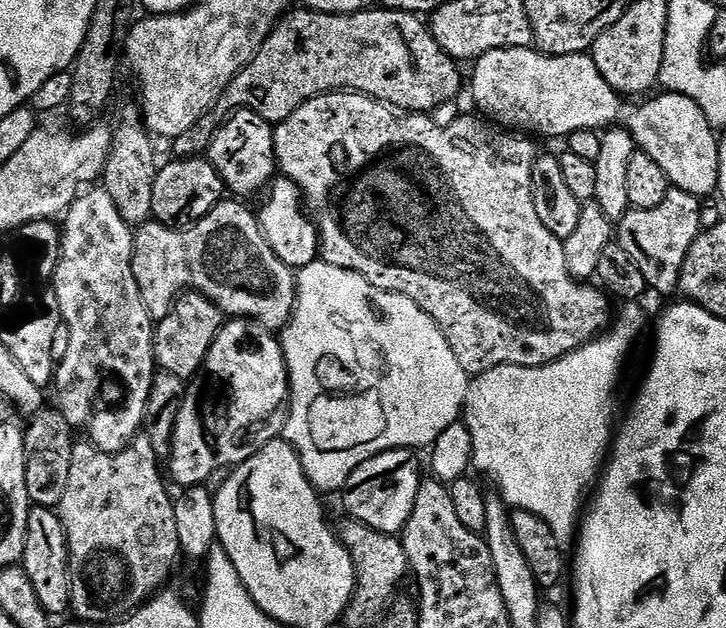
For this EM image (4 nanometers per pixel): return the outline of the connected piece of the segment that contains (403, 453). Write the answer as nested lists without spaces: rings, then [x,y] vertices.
[[[395,448],[379,452],[374,458],[362,462],[362,466],[350,474],[342,489],[344,508],[348,511],[345,513],[379,532],[403,533],[414,510],[414,498],[418,498],[418,486],[422,479],[416,456],[417,453],[411,448]]]

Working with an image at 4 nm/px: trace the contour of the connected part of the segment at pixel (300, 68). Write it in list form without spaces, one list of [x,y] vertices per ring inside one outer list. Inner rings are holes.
[[[293,10],[277,24],[276,28],[262,42],[254,58],[226,86],[216,105],[194,122],[186,134],[178,134],[171,141],[171,155],[176,158],[200,158],[205,155],[214,134],[224,125],[229,115],[239,109],[249,108],[254,114],[266,118],[273,126],[281,124],[294,110],[298,110],[316,96],[325,92],[359,92],[372,96],[393,108],[421,114],[435,113],[435,108],[448,104],[460,92],[460,72],[457,61],[448,55],[432,36],[431,27],[424,24],[419,15],[391,10],[365,10],[347,14],[326,14],[311,10]]]

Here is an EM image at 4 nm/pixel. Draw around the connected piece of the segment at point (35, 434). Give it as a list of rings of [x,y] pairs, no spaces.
[[[52,406],[27,421],[28,428],[23,429],[24,453],[26,454],[26,490],[29,501],[38,508],[59,509],[62,494],[66,494],[66,482],[70,482],[70,466],[74,459],[72,452],[73,433],[66,418]]]

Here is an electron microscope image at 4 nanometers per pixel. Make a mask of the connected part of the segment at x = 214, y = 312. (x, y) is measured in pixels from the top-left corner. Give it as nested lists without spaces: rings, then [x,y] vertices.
[[[195,290],[181,295],[166,314],[166,318],[162,318],[155,325],[152,349],[156,355],[157,365],[185,382],[191,381],[191,376],[203,369],[210,354],[210,346],[225,323],[225,313],[221,312],[220,307],[210,298],[201,296]]]

